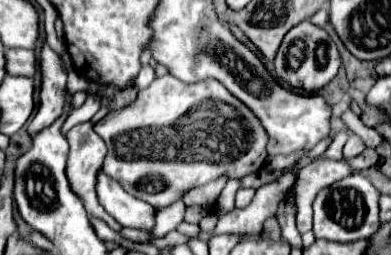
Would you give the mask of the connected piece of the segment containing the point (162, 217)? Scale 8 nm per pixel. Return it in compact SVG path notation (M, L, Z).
M177 200L177 202L173 202L173 206L163 208L155 216L155 226L149 234L153 238L163 238L167 232L175 230L183 222L183 216L185 216L185 204L183 204L183 200Z

